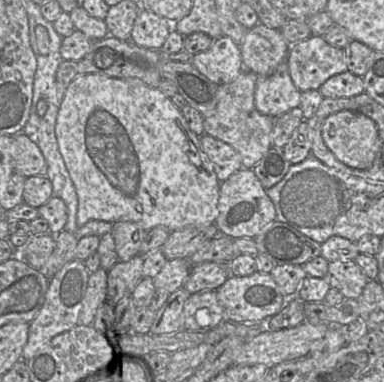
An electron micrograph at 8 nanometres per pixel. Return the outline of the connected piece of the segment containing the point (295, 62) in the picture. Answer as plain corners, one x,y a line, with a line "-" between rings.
311,35
291,45
285,63
301,92
318,90
330,77
347,71
344,50
329,45
322,36

